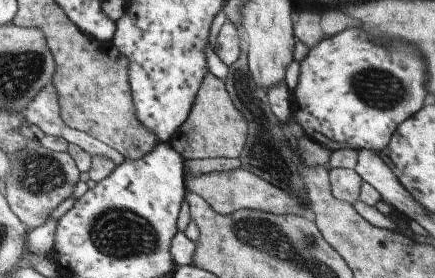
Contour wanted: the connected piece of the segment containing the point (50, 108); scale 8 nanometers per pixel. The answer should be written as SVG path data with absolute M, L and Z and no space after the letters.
M53 81L38 93L24 112L27 121L38 126L46 136L63 137L70 145L79 145L93 156L108 156L116 162L117 167L126 159L125 155L107 143L66 123L61 111L59 93Z

